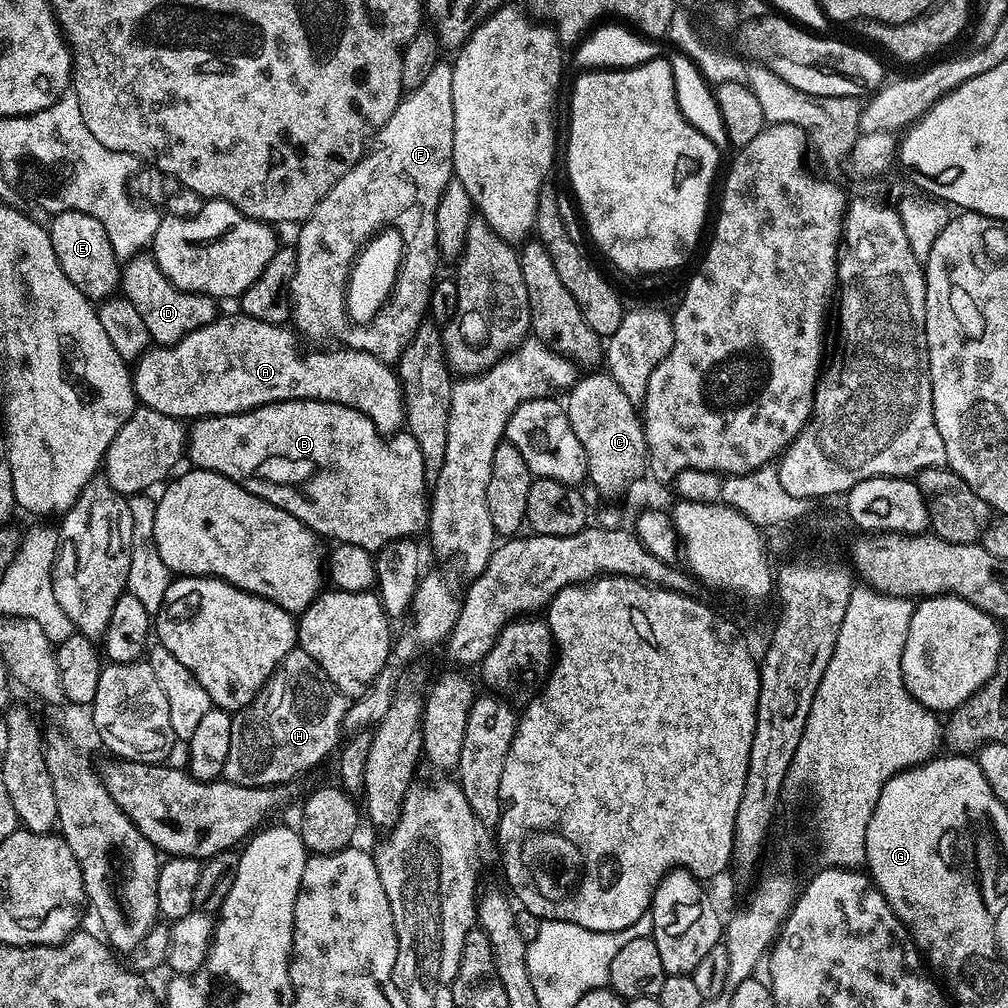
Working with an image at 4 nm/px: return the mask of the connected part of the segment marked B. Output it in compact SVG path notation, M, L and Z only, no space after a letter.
M279 400L276 404L263 404L257 408L252 408L249 412L239 412L236 416L201 416L191 421L192 429L189 427L186 432L186 456L189 456L193 461L191 462L197 468L205 468L207 472L217 472L226 478L230 478L235 484L241 484L244 489L250 494L254 494L258 498L262 498L266 502L270 502L274 506L278 506L282 510L286 510L286 514L294 514L294 518L298 518L298 522L302 522L317 536L327 538L329 536L332 542L339 542L342 544L353 544L354 546L362 546L373 554L380 551L380 547L388 540L399 538L412 538L417 534L415 532L423 533L428 523L428 508L426 507L426 481L424 478L424 467L422 466L422 450L418 450L418 442L414 442L414 438L406 430L401 430L395 434L389 435L385 438L381 432L374 426L374 422L369 416L364 416L357 410L357 408L347 408L341 404L335 404L329 400Z

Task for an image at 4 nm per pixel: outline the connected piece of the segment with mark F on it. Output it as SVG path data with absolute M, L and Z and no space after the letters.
M451 63L436 64L434 70L426 74L426 82L401 99L396 113L376 133L374 144L299 225L300 233L294 241L296 269L288 291L292 298L290 320L293 325L296 323L295 331L301 337L340 340L336 342L371 352L382 361L396 362L408 345L405 340L398 340L400 328L396 328L392 320L384 320L384 328L369 329L368 322L354 318L350 290L354 272L368 248L388 232L402 232L396 224L396 210L414 202L440 200L447 184L454 179Z

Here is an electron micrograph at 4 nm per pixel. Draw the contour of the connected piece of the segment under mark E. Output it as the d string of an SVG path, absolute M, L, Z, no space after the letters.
M58 212L51 220L48 237L54 246L54 254L58 254L58 262L66 278L70 278L70 282L74 282L74 286L78 286L78 290L82 290L82 294L86 294L88 300L107 300L120 287L122 264L114 254L114 246L102 222L98 222L98 218L90 214L81 212Z

